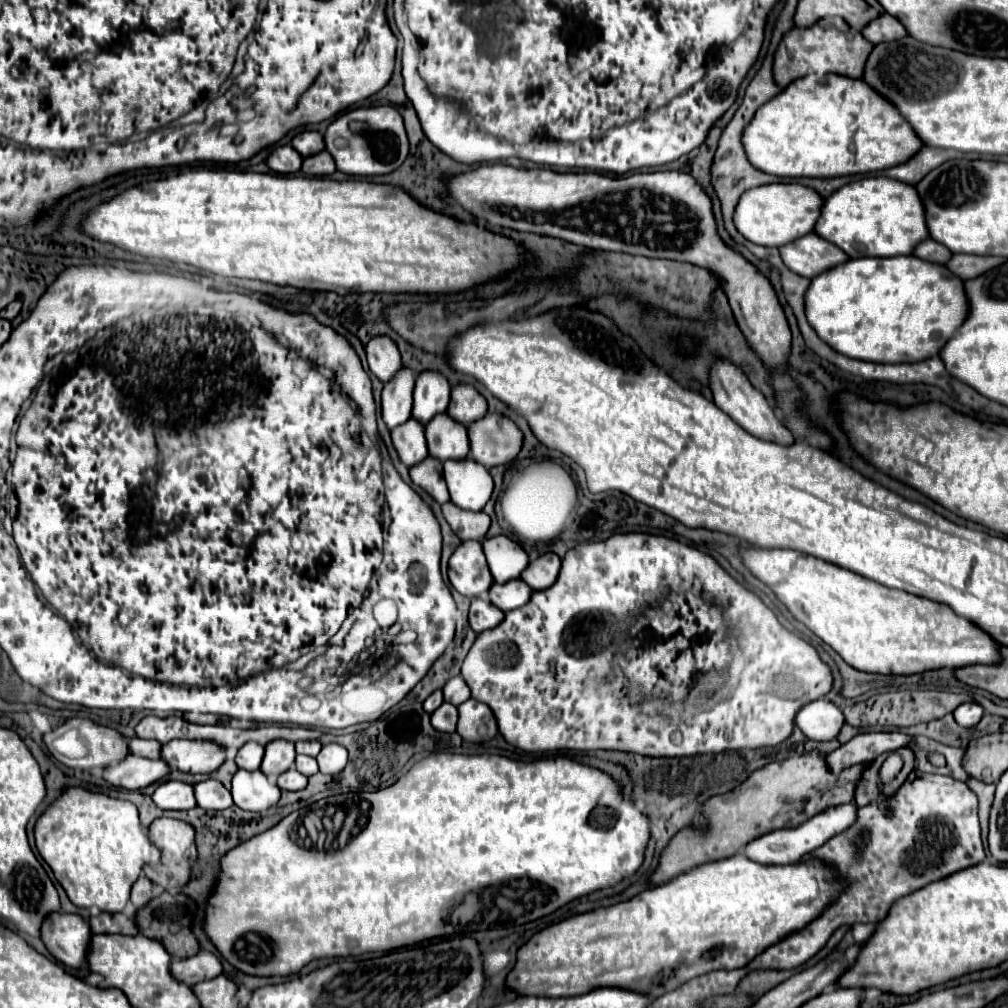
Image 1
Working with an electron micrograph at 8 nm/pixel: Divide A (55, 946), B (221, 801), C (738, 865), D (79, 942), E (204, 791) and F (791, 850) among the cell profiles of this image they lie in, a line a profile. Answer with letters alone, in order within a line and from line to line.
A D
B E
C
F

